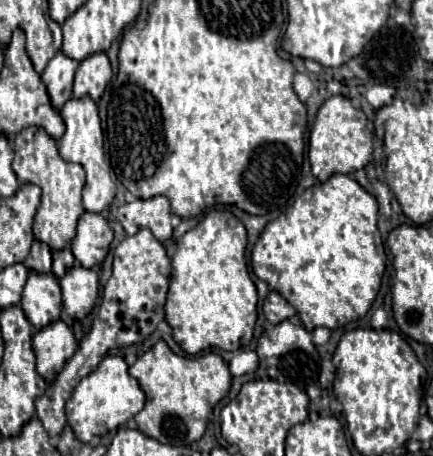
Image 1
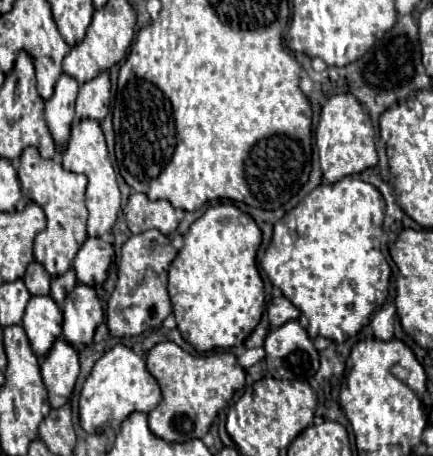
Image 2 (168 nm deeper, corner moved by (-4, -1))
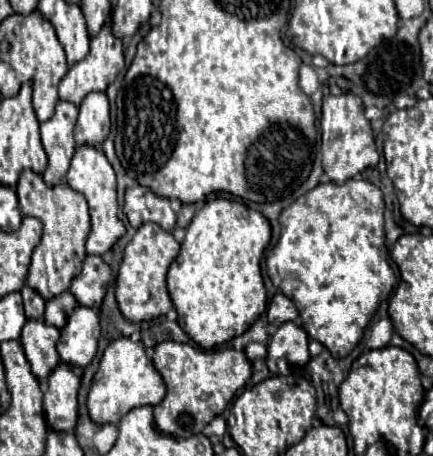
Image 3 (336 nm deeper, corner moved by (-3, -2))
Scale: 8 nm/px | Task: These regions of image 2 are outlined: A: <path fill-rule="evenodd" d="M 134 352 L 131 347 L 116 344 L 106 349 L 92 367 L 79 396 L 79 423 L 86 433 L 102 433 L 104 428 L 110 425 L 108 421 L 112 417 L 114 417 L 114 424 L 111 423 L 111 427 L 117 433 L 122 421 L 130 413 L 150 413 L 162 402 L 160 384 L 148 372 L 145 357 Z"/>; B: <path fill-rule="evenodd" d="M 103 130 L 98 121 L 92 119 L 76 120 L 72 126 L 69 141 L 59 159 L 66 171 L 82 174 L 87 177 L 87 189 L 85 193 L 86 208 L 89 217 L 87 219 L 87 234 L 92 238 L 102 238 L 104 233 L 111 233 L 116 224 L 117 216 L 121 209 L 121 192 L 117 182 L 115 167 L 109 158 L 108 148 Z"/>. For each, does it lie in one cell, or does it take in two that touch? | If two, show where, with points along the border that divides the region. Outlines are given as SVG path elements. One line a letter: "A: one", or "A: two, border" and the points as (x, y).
A: one
B: one

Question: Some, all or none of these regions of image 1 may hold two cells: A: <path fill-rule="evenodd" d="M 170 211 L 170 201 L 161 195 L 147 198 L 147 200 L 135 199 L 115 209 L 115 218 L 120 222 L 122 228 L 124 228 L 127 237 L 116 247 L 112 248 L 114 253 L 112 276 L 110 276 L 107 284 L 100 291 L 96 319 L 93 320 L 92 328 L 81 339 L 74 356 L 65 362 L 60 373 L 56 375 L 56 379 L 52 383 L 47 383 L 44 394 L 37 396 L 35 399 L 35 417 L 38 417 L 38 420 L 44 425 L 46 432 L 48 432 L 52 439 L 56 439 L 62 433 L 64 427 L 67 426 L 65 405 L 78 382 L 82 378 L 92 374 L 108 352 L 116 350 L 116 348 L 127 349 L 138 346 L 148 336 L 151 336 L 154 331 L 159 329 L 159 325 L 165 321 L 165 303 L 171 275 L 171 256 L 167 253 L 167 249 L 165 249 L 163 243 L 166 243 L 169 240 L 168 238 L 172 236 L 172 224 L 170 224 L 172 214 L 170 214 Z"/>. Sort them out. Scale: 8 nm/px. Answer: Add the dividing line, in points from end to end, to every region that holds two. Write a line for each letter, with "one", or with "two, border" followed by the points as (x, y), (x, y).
A: two, border (127, 235), (131, 235), (139, 229), (148, 228), (162, 243)

